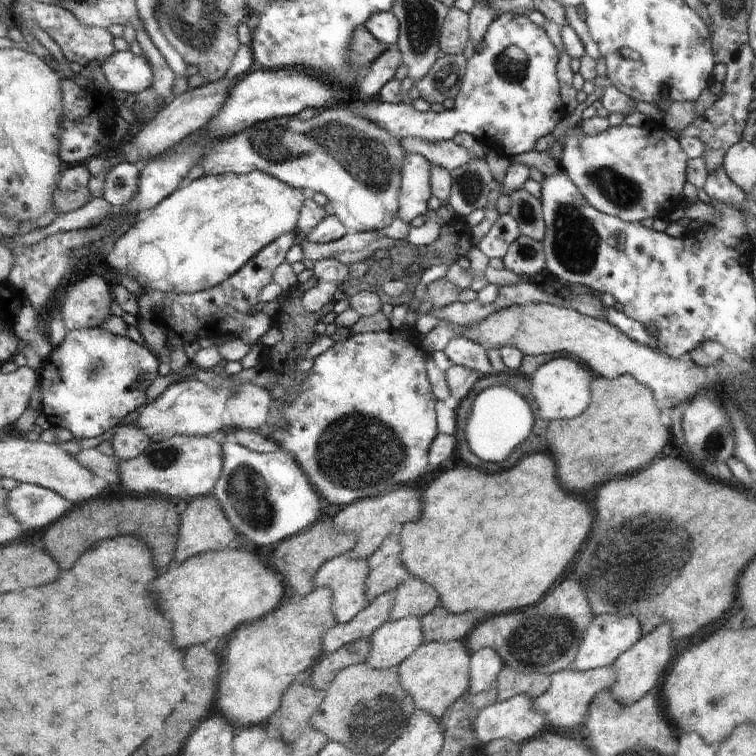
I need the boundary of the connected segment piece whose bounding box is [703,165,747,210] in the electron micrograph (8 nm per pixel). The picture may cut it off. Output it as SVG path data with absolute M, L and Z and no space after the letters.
M723 165L714 167L707 174L703 189L712 202L727 202L745 210L745 192L730 180Z

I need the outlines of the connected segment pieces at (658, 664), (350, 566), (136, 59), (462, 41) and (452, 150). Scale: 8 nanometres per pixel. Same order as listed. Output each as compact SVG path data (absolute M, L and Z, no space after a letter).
M665 622L658 626L658 630L644 634L636 645L632 645L625 650L612 667L617 670L617 682L613 686L611 693L613 697L623 705L631 705L641 700L642 696L648 694L654 686L658 686L660 676L664 674L666 666L670 664L672 652L670 652L670 623Z
M350 552L331 558L321 566L315 575L316 588L330 587L334 594L333 613L338 623L347 623L353 620L361 610L369 604L367 597L367 577L369 576L369 562L365 558L354 558Z
M118 51L104 61L101 66L106 80L113 93L126 92L138 94L141 90L148 89L153 82L153 67L144 56L137 56L132 51Z
M455 6L447 10L439 36L440 54L457 55L468 46L469 16Z
M414 137L401 138L401 147L405 154L422 155L432 166L444 167L449 173L476 157L464 147L455 144L452 139L430 142Z

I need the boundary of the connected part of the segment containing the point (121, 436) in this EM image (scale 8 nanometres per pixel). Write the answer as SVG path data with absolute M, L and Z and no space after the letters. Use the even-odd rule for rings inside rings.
M136 422L130 425L117 425L111 438L114 456L126 460L137 457L144 452L150 444L149 436L136 427Z

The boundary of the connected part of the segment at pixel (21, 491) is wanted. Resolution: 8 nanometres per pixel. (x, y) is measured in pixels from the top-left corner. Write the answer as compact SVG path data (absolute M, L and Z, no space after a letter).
M20 483L9 494L12 514L27 529L42 530L58 522L74 505L49 488Z

